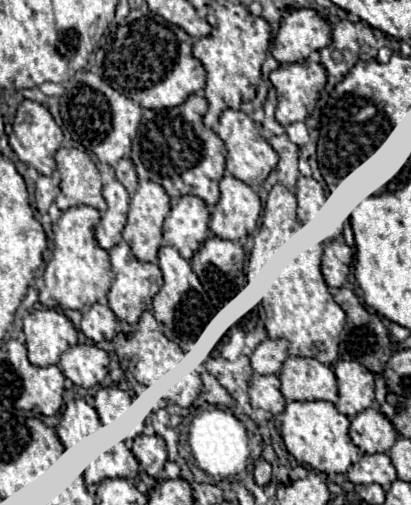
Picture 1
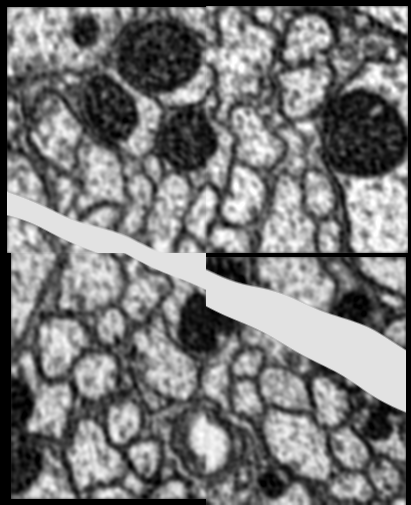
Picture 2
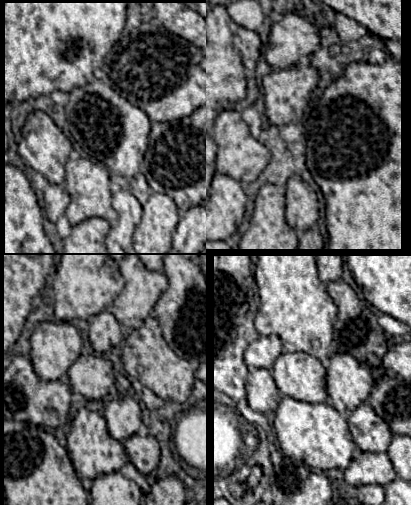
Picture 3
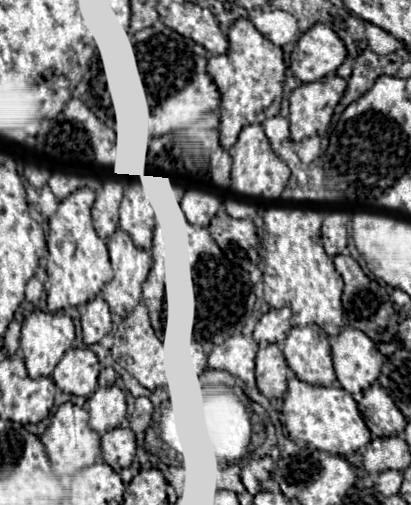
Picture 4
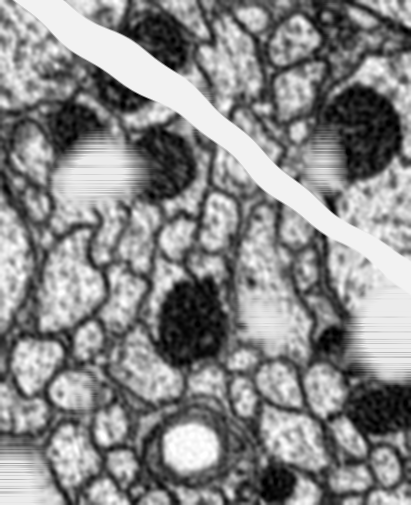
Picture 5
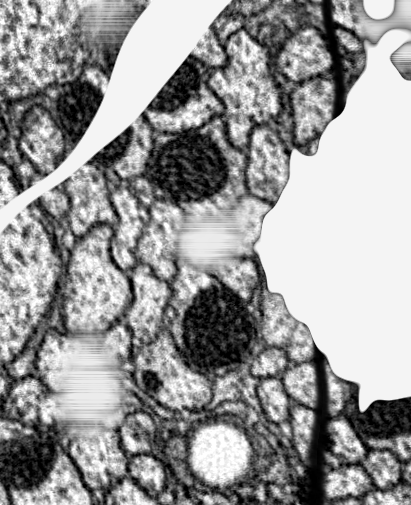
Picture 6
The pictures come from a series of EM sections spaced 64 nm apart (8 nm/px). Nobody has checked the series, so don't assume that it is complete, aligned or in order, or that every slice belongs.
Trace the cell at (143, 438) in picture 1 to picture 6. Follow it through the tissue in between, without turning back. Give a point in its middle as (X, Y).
(146, 470)

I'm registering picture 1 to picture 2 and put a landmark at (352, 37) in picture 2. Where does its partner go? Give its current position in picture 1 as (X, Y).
(342, 37)

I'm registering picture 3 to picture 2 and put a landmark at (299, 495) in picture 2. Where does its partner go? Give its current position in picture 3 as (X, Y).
(316, 485)

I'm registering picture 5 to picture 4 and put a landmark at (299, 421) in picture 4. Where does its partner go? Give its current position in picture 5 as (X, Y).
(274, 438)

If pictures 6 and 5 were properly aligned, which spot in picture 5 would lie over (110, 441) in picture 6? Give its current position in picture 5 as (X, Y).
(82, 440)

